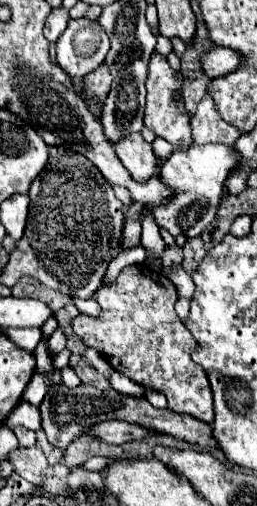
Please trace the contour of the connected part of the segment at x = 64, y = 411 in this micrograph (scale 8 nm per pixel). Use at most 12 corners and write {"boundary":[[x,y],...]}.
{"boundary":[[51,387],[43,431],[67,449],[85,427],[121,419],[219,449],[211,427],[145,397]]}

